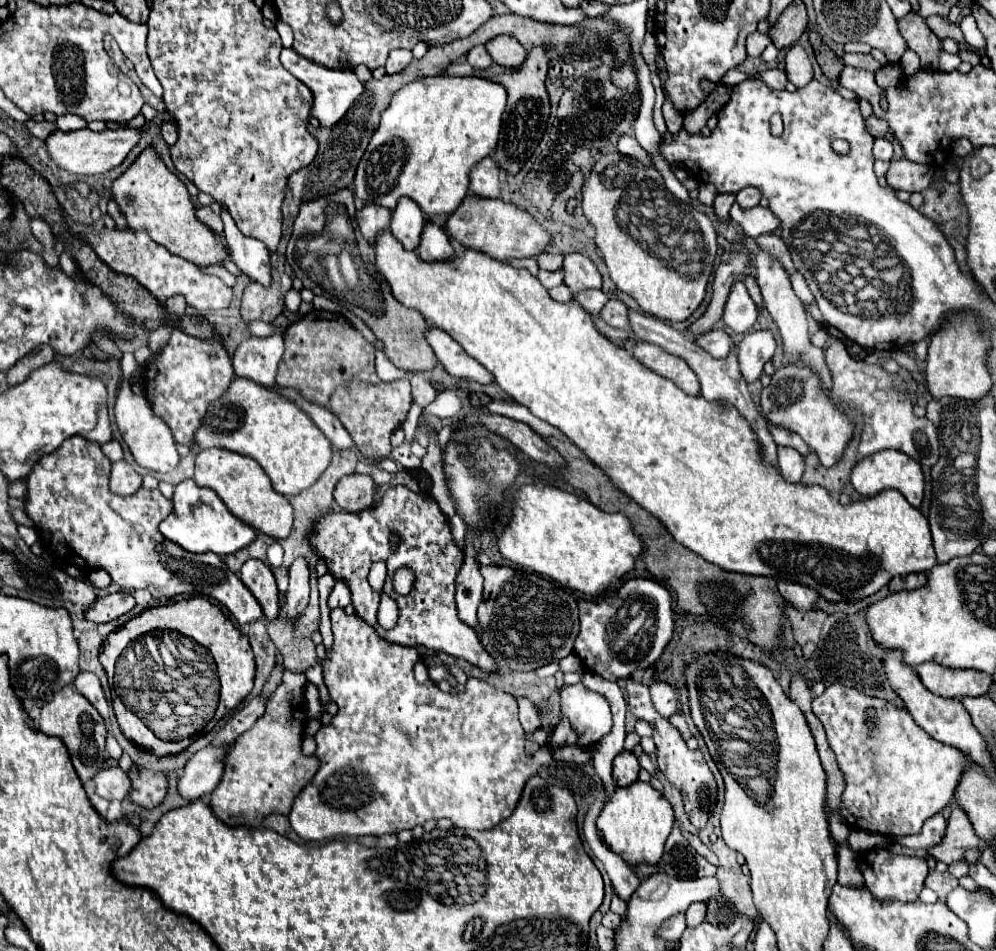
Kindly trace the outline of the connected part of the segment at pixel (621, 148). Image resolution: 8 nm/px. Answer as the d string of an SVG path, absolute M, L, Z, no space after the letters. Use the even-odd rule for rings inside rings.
M627 134L622 135L618 141L617 149L621 155L655 168L652 157L640 147L635 138L632 138Z

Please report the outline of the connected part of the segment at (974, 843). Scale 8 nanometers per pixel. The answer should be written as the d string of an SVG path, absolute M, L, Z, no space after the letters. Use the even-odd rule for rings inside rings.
M956 805L950 813L950 819L946 823L946 833L940 841L940 845L930 847L928 855L936 857L938 861L952 863L956 859L964 859L964 849L976 849L980 851L980 839L976 837L968 815Z

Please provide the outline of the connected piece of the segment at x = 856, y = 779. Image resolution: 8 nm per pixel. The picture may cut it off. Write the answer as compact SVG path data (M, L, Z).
M828 685L826 691L812 701L812 711L826 729L830 749L834 751L838 765L846 773L846 789L842 793L840 815L850 829L880 833L884 837L916 835L924 821L934 813L942 811L952 803L960 773L968 763L968 757L932 739L924 729L920 729L906 709L896 709L886 701L864 697L856 689L844 689L842 685Z

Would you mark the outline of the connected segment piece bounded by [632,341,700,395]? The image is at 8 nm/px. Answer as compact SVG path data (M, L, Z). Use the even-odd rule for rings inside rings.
M636 341L632 353L642 365L652 369L654 373L676 381L676 385L680 385L680 389L684 393L688 393L688 395L700 393L700 381L684 359L670 355L662 347L646 343L646 341Z

